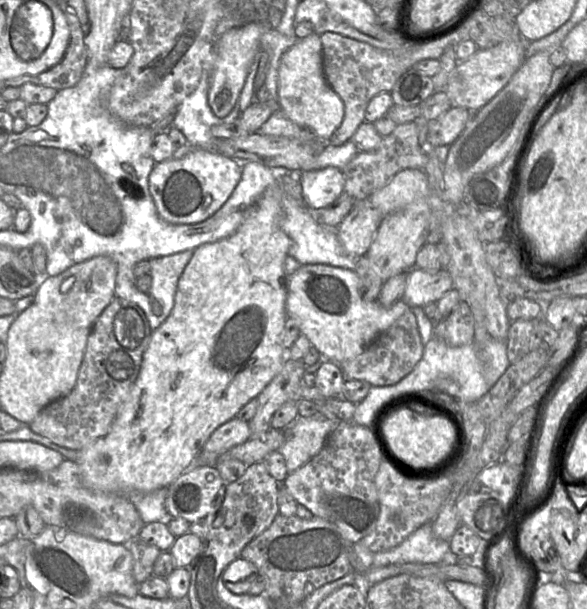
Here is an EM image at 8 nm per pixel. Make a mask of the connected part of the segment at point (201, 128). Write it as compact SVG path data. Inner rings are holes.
M208 65L196 89L184 99L176 110L173 121L175 128L180 130L192 148L213 147L219 140L211 133L214 125L230 124L241 115L238 101L232 111L224 118L217 117L208 104L208 89L211 75L208 74Z

